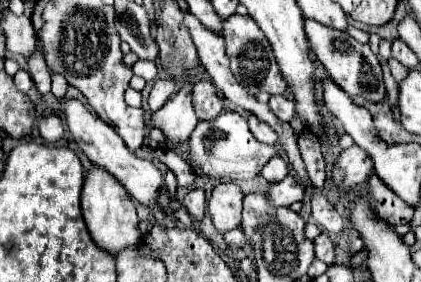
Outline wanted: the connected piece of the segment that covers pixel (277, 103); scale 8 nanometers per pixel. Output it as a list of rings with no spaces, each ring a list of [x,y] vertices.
[[[273,96],[269,100],[269,106],[273,110],[273,114],[283,120],[283,122],[291,122],[295,118],[295,110],[293,110],[293,104],[291,100],[287,100],[285,96]]]

